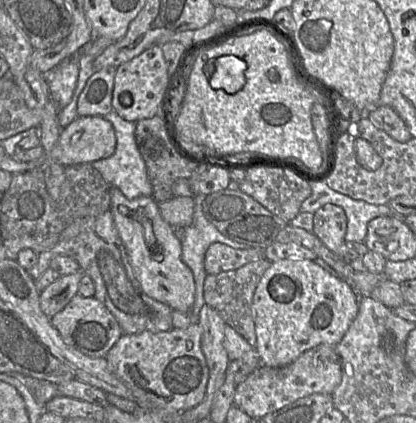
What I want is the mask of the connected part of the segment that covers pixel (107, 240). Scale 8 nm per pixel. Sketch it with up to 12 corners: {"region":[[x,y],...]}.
{"region":[[110,210],[74,220],[26,271],[56,256],[92,279],[122,334],[167,332],[173,310],[137,281]]}

